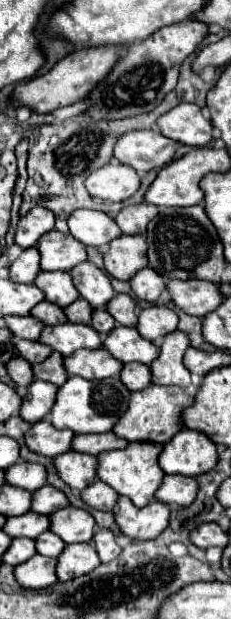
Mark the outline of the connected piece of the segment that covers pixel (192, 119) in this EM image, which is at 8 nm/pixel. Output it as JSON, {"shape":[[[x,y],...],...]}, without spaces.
{"shape":[[[181,103],[157,119],[159,131],[183,145],[205,147],[211,141],[213,125],[193,103]]]}

